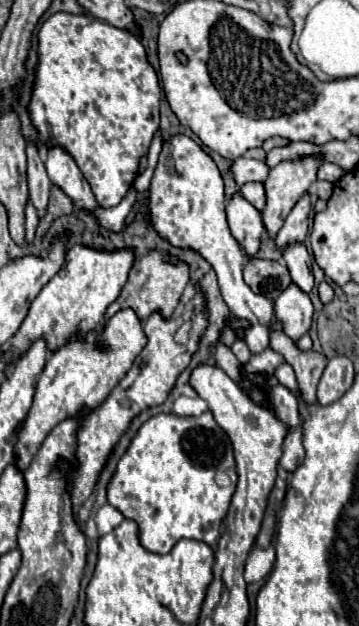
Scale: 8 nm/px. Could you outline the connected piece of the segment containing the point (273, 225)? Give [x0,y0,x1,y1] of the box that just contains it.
[262,157,322,239]

